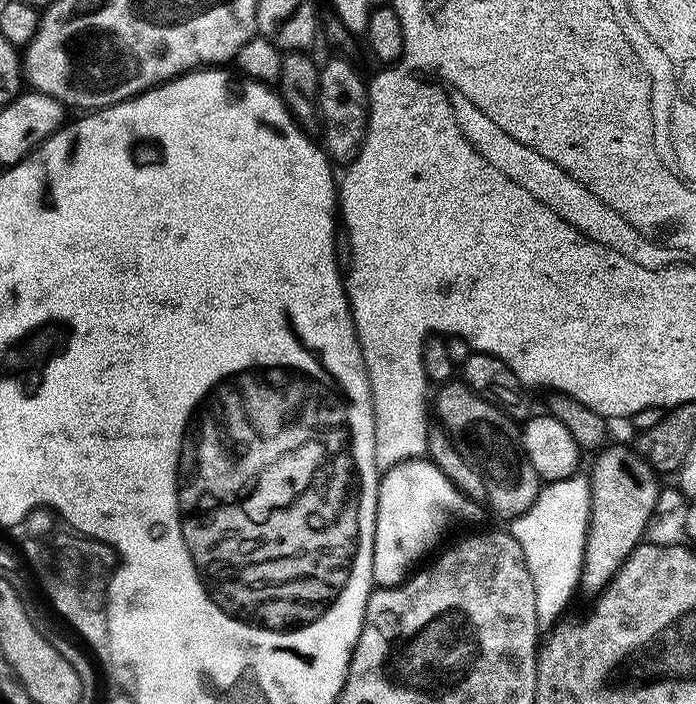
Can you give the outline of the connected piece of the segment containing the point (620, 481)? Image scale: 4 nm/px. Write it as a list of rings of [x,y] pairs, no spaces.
[[[607,447],[595,457],[592,486],[592,521],[584,555],[584,573],[580,576],[583,591],[599,594],[608,587],[630,554],[639,548],[660,504],[660,480],[652,463],[635,447]]]

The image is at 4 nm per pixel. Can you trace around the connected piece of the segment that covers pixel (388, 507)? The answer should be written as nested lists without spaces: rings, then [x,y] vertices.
[[[431,459],[407,460],[405,464],[387,469],[380,482],[378,498],[374,542],[375,587],[399,588],[413,575],[417,565],[427,561],[441,547],[440,539],[444,536],[444,528],[459,520],[474,519],[476,508],[477,505],[462,495],[454,482]]]

